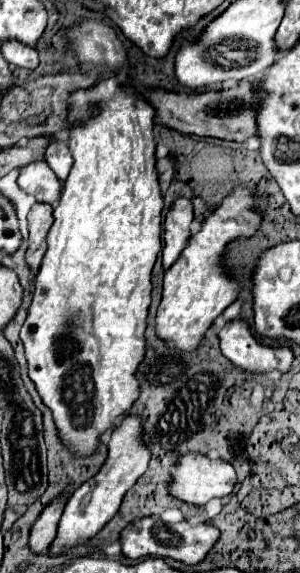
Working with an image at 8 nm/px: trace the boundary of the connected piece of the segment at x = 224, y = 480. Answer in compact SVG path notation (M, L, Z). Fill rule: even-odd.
M203 454L181 456L171 482L171 494L183 502L205 506L211 498L231 494L235 486L235 470L225 460L211 460Z

